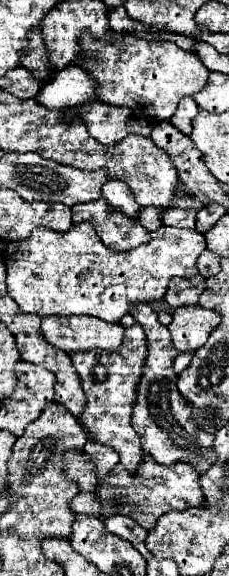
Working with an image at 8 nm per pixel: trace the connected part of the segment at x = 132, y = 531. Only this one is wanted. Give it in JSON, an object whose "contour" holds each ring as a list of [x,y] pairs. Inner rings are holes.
{"contour":[[[115,514],[115,516],[109,516],[109,518],[103,518],[103,524],[111,534],[117,534],[119,538],[129,540],[143,554],[145,560],[149,560],[153,556],[145,546],[147,530],[143,530],[133,518],[127,518],[123,514]]]}

